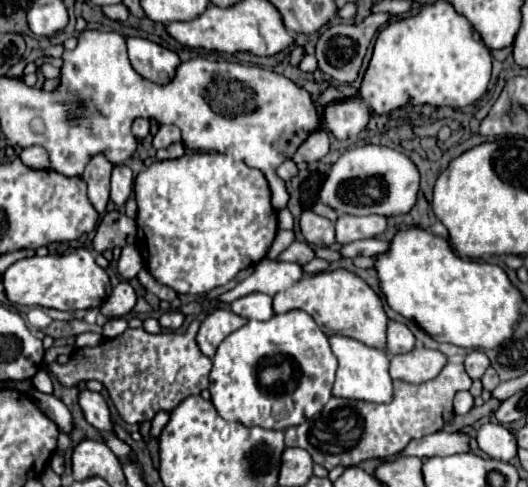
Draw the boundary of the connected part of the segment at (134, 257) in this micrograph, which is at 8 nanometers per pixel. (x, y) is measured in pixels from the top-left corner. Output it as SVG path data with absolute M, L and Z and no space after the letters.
M124 246L122 254L118 258L120 276L126 280L132 280L142 270L142 266L144 266L144 262L142 262L142 256L136 250L136 246Z

